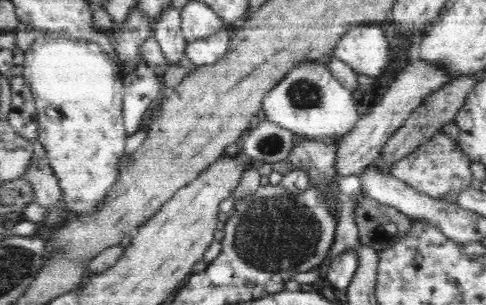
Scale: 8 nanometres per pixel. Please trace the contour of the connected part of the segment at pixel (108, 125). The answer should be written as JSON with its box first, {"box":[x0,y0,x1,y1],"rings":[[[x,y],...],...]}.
{"box":[23,33,126,215],"rings":[[[44,33],[27,51],[23,63],[25,83],[30,87],[36,105],[39,137],[46,151],[53,173],[57,176],[64,197],[64,205],[77,215],[95,211],[95,205],[107,197],[119,179],[119,167],[124,155],[126,134],[123,124],[123,75],[103,49],[94,42],[73,40],[66,34]]]}

